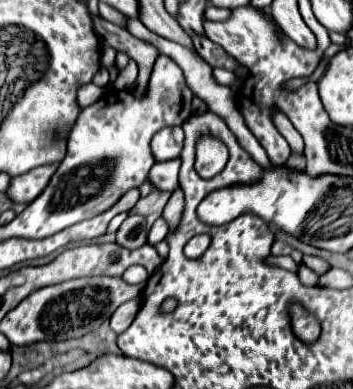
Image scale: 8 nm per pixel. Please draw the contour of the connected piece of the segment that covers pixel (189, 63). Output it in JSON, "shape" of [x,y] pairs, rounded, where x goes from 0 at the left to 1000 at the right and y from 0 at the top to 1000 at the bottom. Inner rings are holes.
{"shape":[[[365,46],[360,77],[365,77],[382,98],[394,98],[394,103],[405,103],[405,108],[428,108],[428,113],[450,129],[450,139],[467,139],[467,144],[490,149],[490,154],[507,165],[507,175],[518,180],[524,206],[530,206],[530,221],[552,237],[552,247],[564,247],[564,252],[575,252],[575,257],[586,262],[586,272],[592,272],[598,288],[615,288],[626,303],[637,303],[643,324],[649,324],[654,339],[666,344],[666,355],[671,355],[671,365],[683,370],[683,380],[688,380],[694,391],[705,391],[705,401],[711,401],[739,432],[768,432],[768,416],[762,416],[762,406],[756,406],[745,375],[734,370],[734,360],[728,360],[728,355],[717,350],[717,339],[705,334],[705,324],[694,319],[688,298],[671,288],[660,237],[654,237],[643,221],[626,221],[626,216],[603,201],[603,175],[586,170],[586,159],[575,159],[575,149],[564,149],[564,139],[552,139],[547,129],[535,129],[535,123],[513,118],[513,113],[496,113],[496,108],[484,108],[484,103],[473,103],[473,98],[450,98],[445,87],[433,87],[428,77],[416,77],[416,67],[405,67],[405,57],[394,57],[388,46],[377,46],[377,51]]]}

